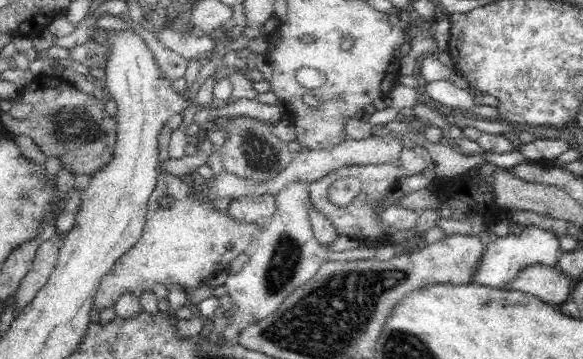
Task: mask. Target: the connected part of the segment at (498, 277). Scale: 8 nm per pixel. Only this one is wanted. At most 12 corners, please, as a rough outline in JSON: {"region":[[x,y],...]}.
{"region":[[528,226],[484,246],[469,283],[508,289],[531,264],[556,266],[558,236]]}

